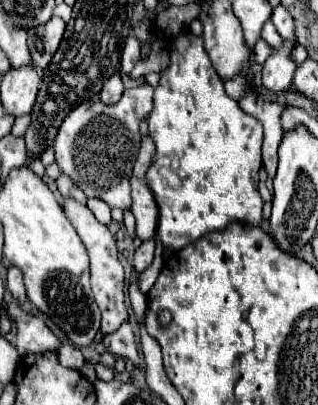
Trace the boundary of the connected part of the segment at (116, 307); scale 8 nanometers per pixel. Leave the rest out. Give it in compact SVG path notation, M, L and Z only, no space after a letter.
M65 198L63 202L63 212L69 218L69 222L77 228L77 234L81 236L87 254L89 254L89 264L91 264L91 288L95 294L95 302L101 310L101 332L103 334L111 334L115 332L125 320L127 320L127 308L125 308L125 294L123 294L123 286L125 286L125 274L123 274L123 266L119 264L117 258L117 246L115 246L115 238L109 232L109 228L101 222L95 220L95 216L91 214L91 210L77 202L75 198Z

